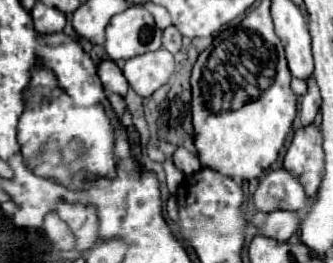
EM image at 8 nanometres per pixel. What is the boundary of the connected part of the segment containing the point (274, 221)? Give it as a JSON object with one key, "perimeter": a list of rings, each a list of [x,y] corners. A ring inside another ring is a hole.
{"perimeter":[[[275,210],[267,214],[267,222],[261,228],[263,236],[275,238],[279,242],[287,242],[299,228],[299,216],[291,210]]]}

